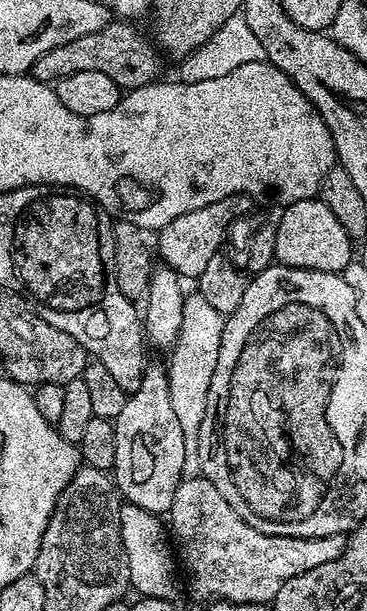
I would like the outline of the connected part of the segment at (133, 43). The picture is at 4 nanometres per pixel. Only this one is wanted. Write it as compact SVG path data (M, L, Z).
M111 20L100 32L90 30L88 36L68 40L68 44L44 52L44 56L36 60L32 76L47 84L57 84L61 78L76 76L76 72L104 72L104 76L110 77L123 91L149 87L159 81L164 58L157 45L134 26L137 25L126 20Z

